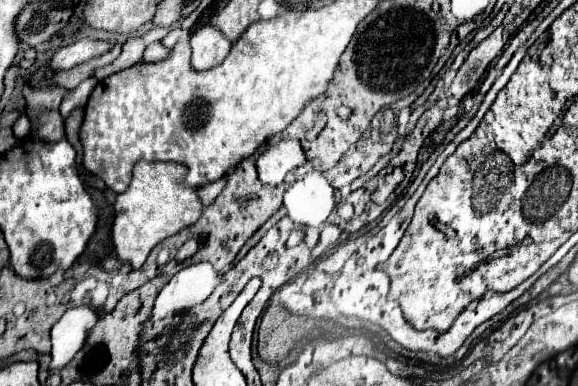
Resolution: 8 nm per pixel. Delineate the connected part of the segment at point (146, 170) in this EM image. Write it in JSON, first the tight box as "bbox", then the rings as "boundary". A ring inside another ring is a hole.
{"bbox":[111,160,201,268],"boundary":[[[141,160],[135,164],[129,188],[119,194],[113,204],[115,220],[111,226],[111,242],[121,262],[131,264],[133,268],[141,268],[153,246],[195,224],[195,220],[201,216],[201,202],[197,192],[181,184],[185,170],[187,168],[177,162]]]}

